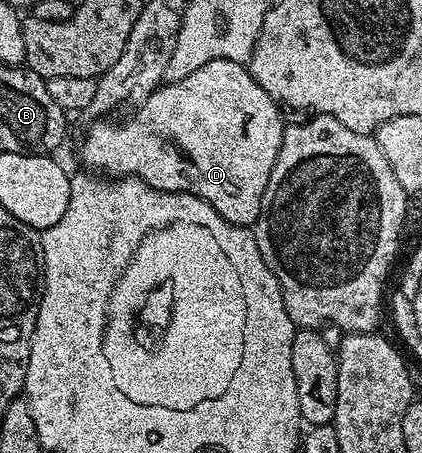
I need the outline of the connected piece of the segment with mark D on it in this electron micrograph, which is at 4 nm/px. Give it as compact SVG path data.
M236 60L208 62L208 66L200 66L200 70L188 74L188 78L163 83L153 94L145 97L141 103L142 105L123 124L113 124L110 118L98 118L93 121L94 125L87 130L86 137L82 140L82 160L90 167L87 169L98 174L105 174L110 178L134 175L139 180L145 180L148 186L152 186L161 192L191 192L193 196L208 201L216 210L216 214L220 214L220 218L243 226L255 224L260 214L264 190L268 186L268 178L272 178L272 170L276 166L276 158L280 154L284 119L282 120L283 109L278 101L267 94L264 86L260 86L256 82L256 78L252 78L249 67L245 63Z

